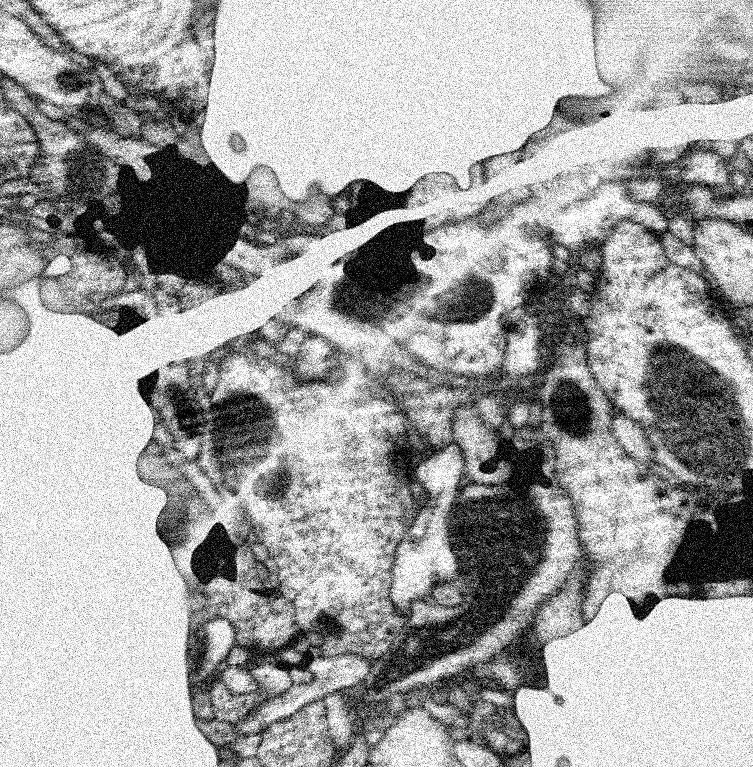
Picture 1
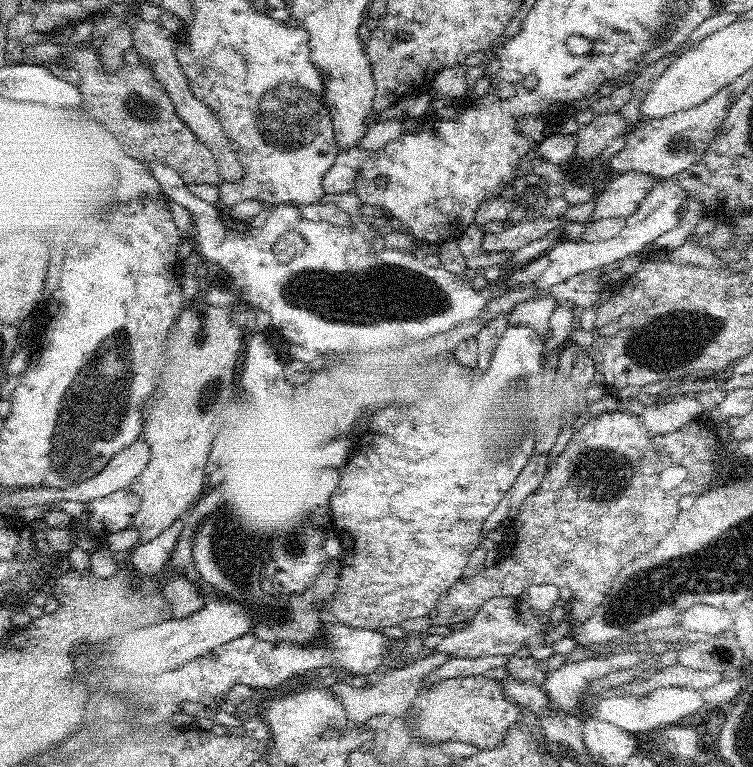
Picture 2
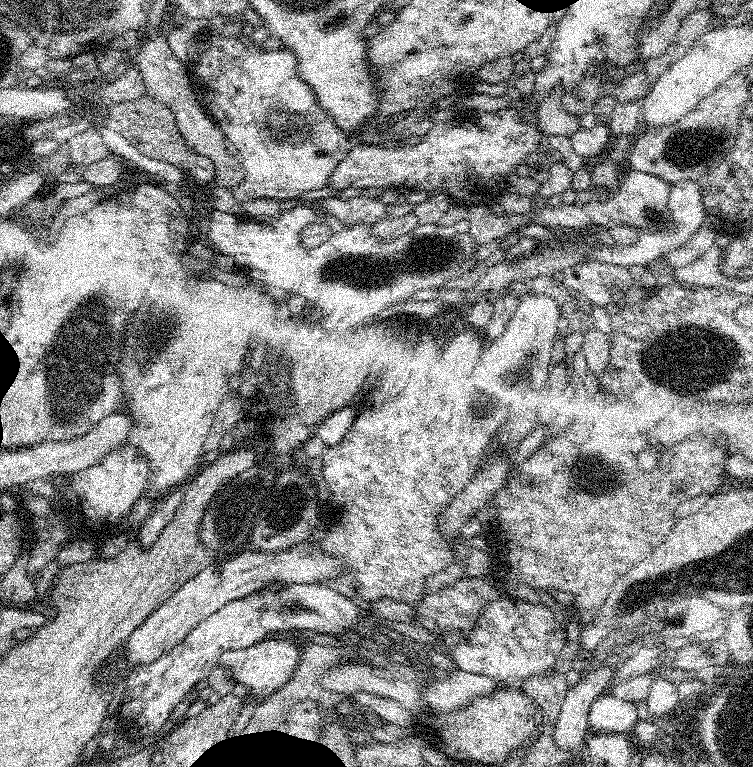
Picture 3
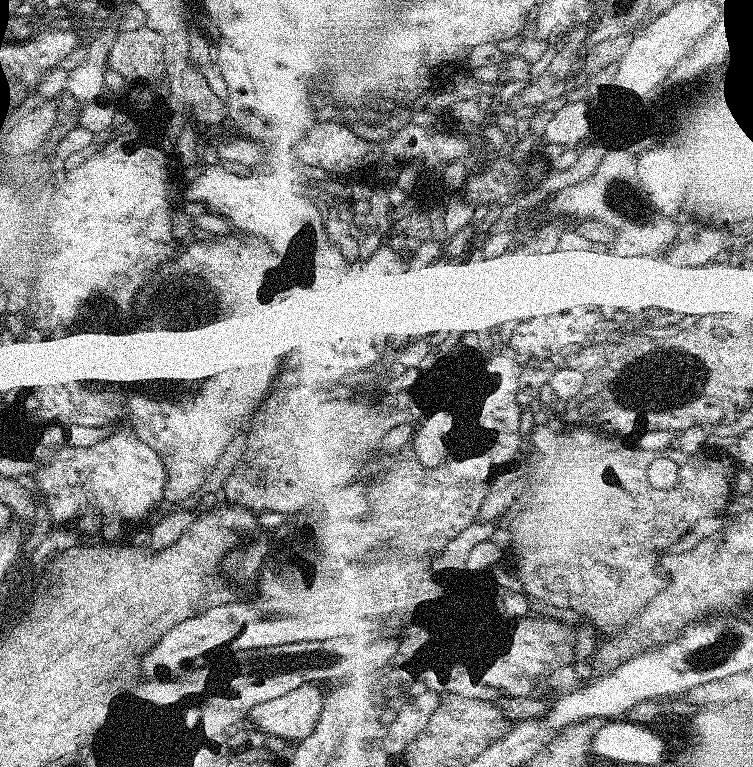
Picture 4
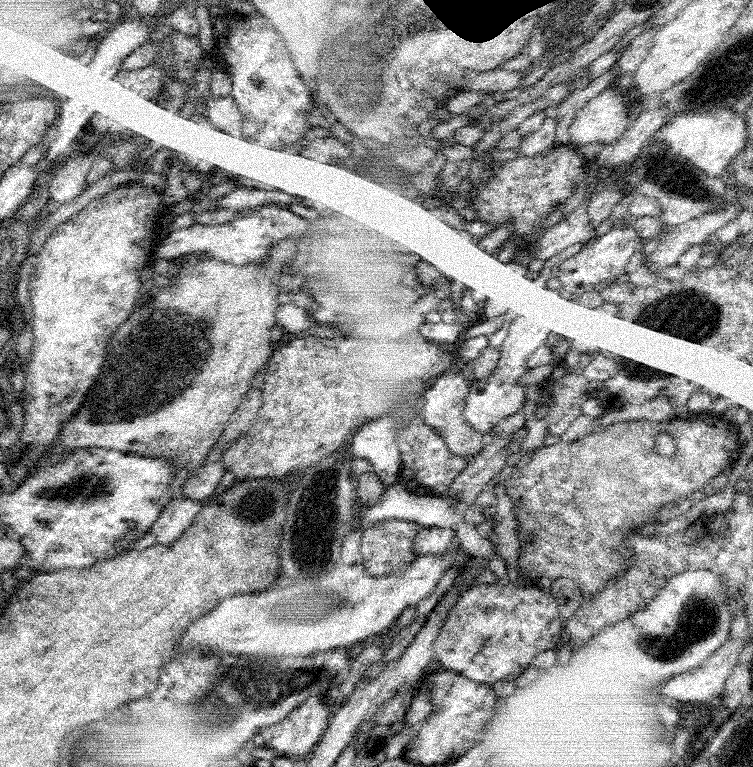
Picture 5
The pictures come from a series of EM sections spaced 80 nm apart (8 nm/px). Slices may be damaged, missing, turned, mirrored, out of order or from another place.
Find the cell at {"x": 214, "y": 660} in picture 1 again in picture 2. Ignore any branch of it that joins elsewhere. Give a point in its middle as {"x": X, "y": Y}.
{"x": 543, "y": 597}

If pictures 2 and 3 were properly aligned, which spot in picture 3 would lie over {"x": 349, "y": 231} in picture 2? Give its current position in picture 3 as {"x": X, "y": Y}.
{"x": 376, "y": 212}

